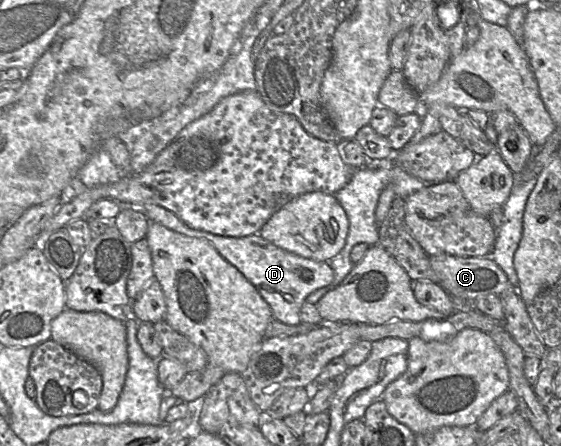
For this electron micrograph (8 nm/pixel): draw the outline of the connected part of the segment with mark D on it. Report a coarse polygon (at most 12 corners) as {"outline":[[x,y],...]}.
{"outline":[[157,204],[143,211],[183,235],[210,242],[255,286],[274,319],[329,286],[328,262],[290,253],[259,233],[216,235]]}

